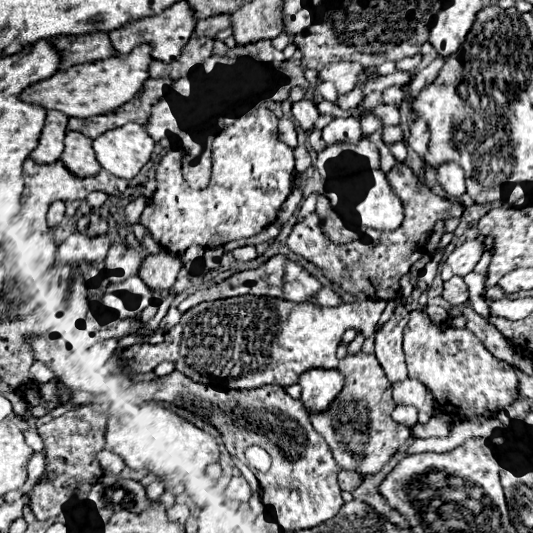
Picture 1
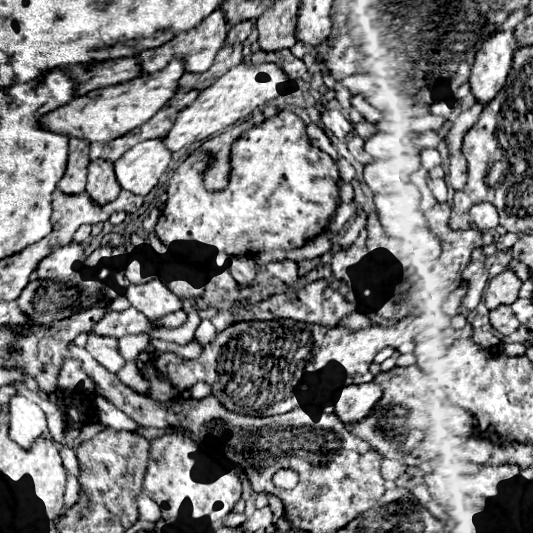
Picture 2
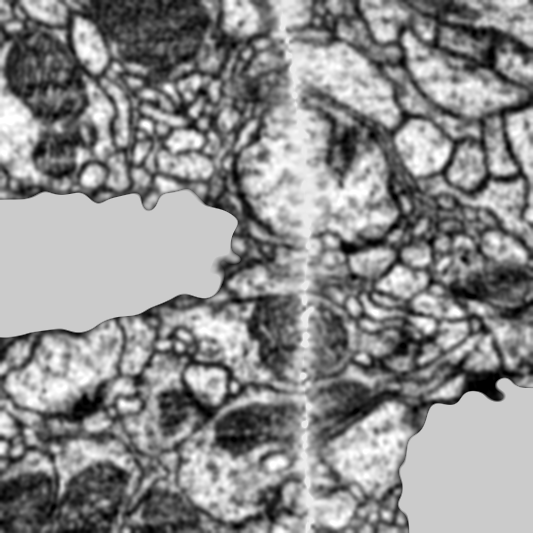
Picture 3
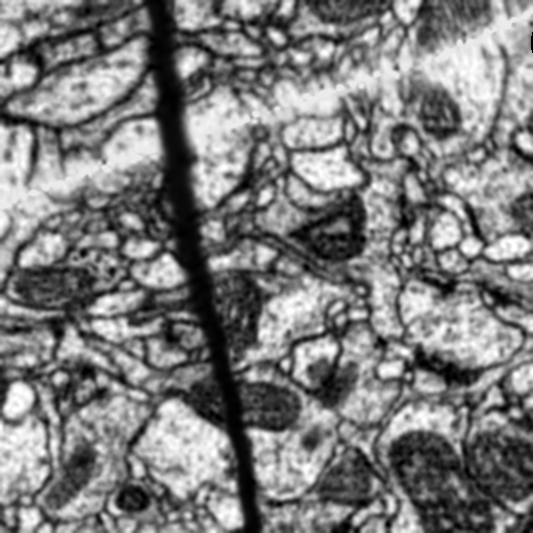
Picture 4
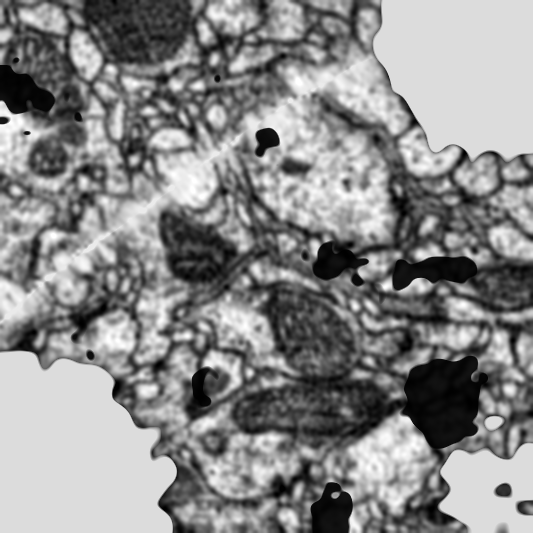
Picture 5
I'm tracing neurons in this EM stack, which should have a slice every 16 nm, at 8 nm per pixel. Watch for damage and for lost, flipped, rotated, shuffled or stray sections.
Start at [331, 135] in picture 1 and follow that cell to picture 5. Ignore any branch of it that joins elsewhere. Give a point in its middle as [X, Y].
[163, 139]

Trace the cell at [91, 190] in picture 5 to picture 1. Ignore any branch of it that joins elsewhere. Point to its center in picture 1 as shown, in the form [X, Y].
[452, 181]

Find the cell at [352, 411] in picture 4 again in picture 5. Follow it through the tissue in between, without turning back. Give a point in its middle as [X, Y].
[167, 413]

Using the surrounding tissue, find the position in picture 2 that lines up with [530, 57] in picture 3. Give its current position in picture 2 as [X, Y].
[30, 89]

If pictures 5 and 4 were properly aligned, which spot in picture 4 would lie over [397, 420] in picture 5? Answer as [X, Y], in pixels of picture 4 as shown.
[177, 411]

